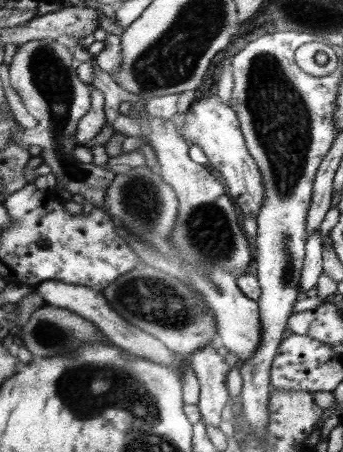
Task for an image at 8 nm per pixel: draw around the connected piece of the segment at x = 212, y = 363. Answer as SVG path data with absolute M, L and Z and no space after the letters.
M217 342L207 343L201 351L190 355L189 365L199 380L200 399L196 405L203 423L219 426L223 408L230 398L226 382L231 367L224 357L217 354L217 348Z

